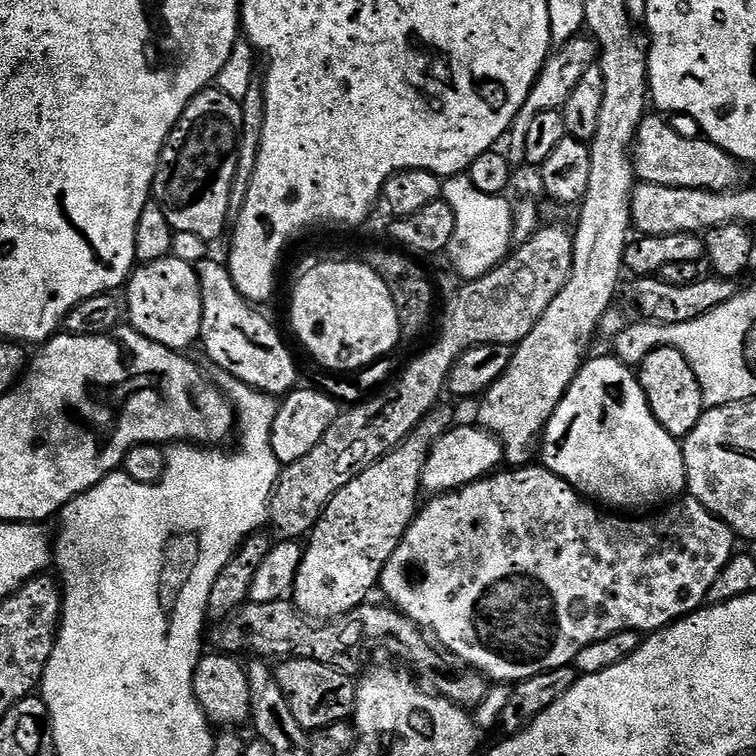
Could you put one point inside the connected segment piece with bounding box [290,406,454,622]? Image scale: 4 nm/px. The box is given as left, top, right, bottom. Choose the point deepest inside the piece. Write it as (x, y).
(348, 548)

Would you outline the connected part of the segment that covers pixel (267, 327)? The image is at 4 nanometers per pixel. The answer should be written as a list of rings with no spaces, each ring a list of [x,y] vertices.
[[[215,258],[203,260],[195,265],[202,290],[202,326],[200,327],[199,343],[204,344],[204,352],[217,364],[221,373],[241,380],[246,386],[257,388],[260,392],[273,398],[283,398],[297,387],[296,360],[290,349],[284,345],[282,337],[276,333],[276,328],[259,312],[259,307],[253,306],[234,286],[232,276],[228,273],[227,263],[220,264]]]

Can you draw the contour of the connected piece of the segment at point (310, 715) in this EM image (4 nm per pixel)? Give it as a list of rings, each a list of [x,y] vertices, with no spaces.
[[[282,660],[274,671],[286,702],[290,702],[290,710],[294,710],[294,718],[305,730],[343,724],[355,713],[357,681],[349,673],[313,660]]]

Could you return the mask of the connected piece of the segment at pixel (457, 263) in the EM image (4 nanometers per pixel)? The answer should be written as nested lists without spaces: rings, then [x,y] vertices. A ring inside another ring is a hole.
[[[467,174],[445,179],[442,184],[442,199],[454,210],[454,238],[450,238],[447,259],[452,259],[456,272],[465,281],[477,280],[492,271],[509,255],[508,235],[512,232],[512,208],[504,196],[482,194],[470,182]]]

